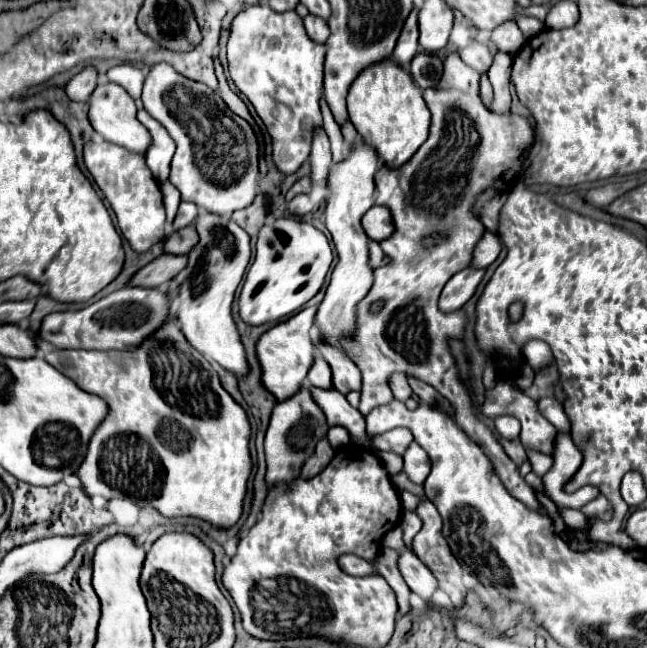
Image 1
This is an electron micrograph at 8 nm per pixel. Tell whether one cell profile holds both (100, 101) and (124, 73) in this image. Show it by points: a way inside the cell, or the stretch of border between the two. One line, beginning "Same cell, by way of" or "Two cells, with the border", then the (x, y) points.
Two cells, with the border (103, 79), (109, 82), (114, 82), (115, 84), (119, 84), (119, 86), (122, 86), (127, 91), (127, 94), (131, 96), (131, 98), (134, 100)

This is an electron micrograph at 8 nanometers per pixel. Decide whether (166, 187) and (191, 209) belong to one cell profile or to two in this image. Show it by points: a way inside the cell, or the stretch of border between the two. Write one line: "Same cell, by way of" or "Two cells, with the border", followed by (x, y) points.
Two cells, with the border (170, 228), (173, 224), (173, 220), (175, 220), (175, 216), (178, 212), (178, 207), (181, 201)

